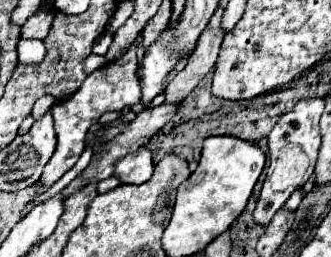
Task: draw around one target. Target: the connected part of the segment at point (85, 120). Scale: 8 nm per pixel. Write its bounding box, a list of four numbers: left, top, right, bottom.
[41,40,141,190]

